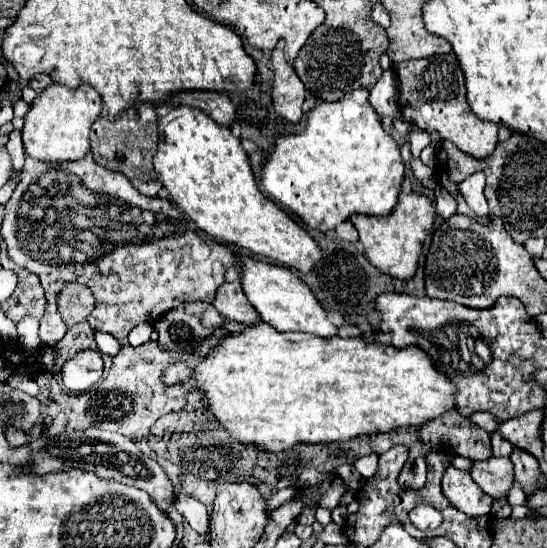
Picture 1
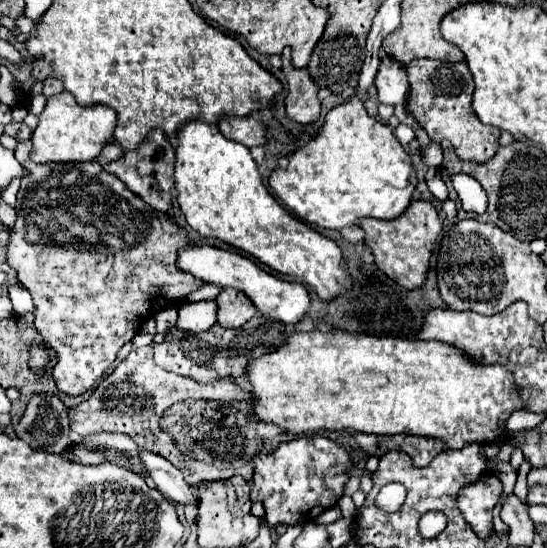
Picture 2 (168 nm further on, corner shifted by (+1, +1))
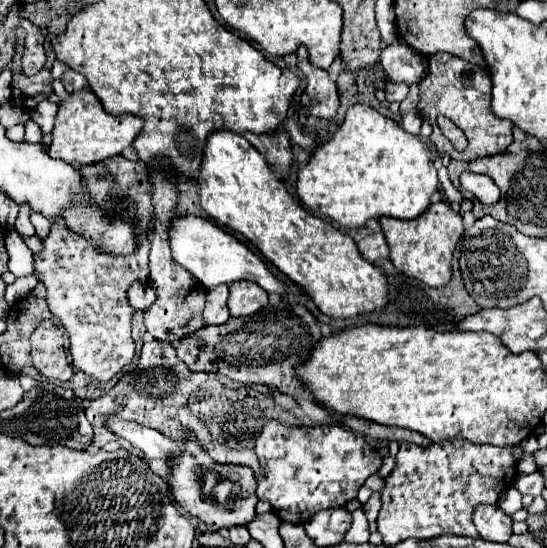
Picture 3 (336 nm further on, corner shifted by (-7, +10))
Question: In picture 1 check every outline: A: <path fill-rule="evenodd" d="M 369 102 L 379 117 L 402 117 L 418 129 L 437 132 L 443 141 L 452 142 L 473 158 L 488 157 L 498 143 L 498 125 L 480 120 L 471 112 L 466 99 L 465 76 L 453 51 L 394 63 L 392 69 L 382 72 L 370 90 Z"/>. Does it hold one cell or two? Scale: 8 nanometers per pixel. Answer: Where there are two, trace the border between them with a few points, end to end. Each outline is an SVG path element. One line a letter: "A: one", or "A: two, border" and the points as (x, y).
A: two, border (392, 68), (397, 81), (399, 112), (402, 116)

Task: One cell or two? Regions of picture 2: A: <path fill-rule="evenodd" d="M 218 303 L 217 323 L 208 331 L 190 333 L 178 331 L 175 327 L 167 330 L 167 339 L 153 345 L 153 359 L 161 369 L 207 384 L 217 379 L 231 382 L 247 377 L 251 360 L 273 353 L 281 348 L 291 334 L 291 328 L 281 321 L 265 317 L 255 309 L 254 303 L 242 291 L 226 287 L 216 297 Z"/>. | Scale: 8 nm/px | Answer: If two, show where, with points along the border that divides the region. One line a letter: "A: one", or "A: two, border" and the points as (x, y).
A: two, border (256, 311), (246, 322), (236, 328), (226, 328), (217, 324)

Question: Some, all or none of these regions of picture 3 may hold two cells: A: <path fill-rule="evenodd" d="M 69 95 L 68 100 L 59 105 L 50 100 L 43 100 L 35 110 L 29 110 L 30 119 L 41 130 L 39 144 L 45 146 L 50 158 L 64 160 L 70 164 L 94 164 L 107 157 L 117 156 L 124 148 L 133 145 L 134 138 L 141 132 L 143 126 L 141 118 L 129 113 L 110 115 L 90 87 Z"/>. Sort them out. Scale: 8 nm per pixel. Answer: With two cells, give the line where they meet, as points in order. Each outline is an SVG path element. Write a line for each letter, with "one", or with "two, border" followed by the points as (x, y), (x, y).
A: two, border (58, 105), (50, 132), (50, 140), (45, 146)

